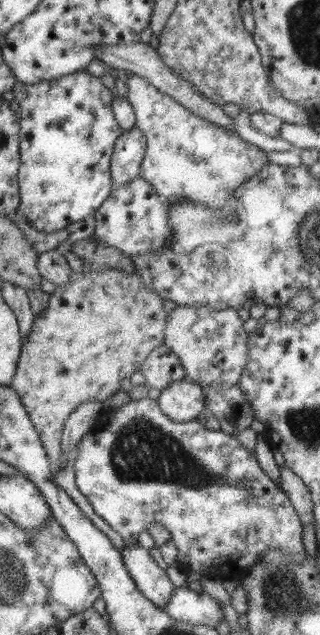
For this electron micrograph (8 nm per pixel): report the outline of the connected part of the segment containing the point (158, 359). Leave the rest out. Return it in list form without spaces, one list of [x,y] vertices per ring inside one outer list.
[[[165,344],[151,351],[142,361],[140,370],[145,376],[146,385],[153,389],[165,389],[170,383],[185,379],[179,357]]]

